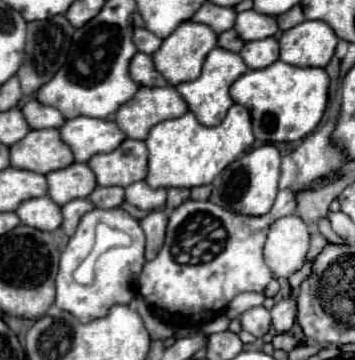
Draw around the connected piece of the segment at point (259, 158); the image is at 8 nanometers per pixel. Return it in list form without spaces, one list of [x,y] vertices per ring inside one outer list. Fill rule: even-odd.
[[[264,144],[260,148],[248,150],[240,156],[228,170],[222,174],[222,200],[228,208],[246,216],[262,216],[268,214],[274,198],[278,194],[278,176],[280,176],[280,152],[272,144]]]

